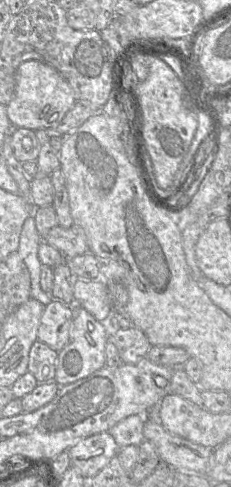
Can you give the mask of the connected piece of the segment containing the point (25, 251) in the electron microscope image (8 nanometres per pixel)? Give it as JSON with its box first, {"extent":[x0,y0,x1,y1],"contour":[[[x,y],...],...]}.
{"extent":[18,216,53,306],"contour":[[[29,216],[23,224],[18,252],[30,274],[31,297],[46,306],[53,298],[51,293],[44,292],[40,285],[42,264],[38,258],[38,249],[41,242],[42,238],[37,232],[34,218]]]}

